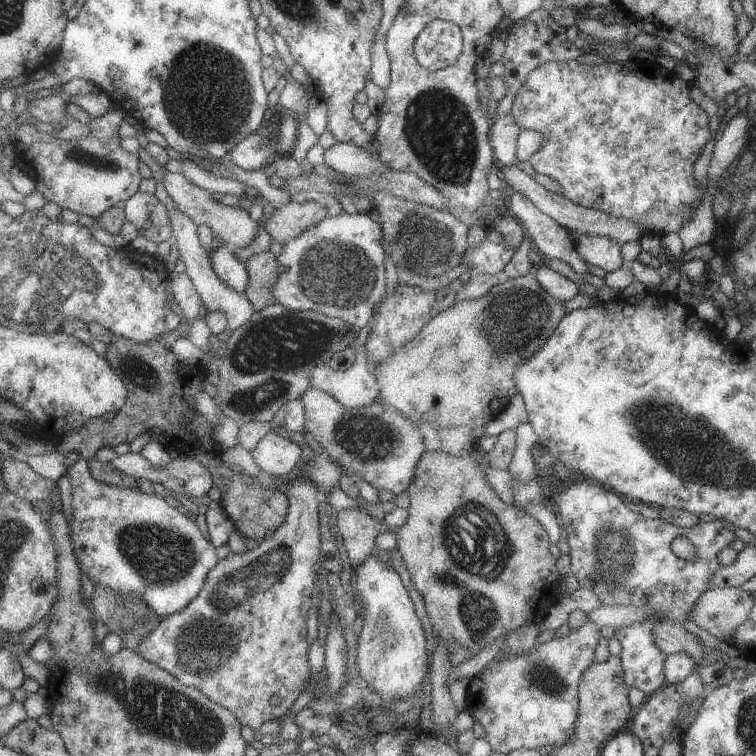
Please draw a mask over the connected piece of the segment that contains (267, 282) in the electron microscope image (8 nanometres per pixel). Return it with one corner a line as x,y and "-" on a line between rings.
271,251
253,254
245,266
249,274
249,281
245,295
256,311
262,307
276,304
271,296
274,283
278,278
277,257

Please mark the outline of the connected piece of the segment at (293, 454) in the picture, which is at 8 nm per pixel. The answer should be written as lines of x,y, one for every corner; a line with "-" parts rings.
272,430
251,452
262,471
273,477
290,475
301,462
301,448
289,438

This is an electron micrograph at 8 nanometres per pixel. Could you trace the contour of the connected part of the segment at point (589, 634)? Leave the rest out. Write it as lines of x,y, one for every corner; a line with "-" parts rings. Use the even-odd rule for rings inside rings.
588,621
575,631
570,631
566,638
553,638
539,645
537,642
527,655
507,657
502,661
496,658
489,668
474,676
465,700
466,709
485,728
485,739
491,744
493,752
505,754
516,748
534,750
563,745
575,734
575,722
579,711
578,683
582,673
594,663
596,649
601,638
597,624

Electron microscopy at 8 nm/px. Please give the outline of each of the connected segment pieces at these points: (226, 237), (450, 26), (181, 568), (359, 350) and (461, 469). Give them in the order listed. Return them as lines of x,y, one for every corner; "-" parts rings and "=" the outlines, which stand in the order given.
163,172
161,180
166,192
174,199
177,208
188,218
191,218
199,227
200,225
209,226
216,234
220,242
224,242
233,248
242,248
251,244
255,239
261,226
261,222
256,222
250,217
248,208
227,207
215,201
210,192
192,183
183,173
=
430,21
415,40
415,57
429,71
454,64
463,49
461,28
450,21
=
84,459
70,465
67,475
71,480
73,510
69,533
80,570
96,587
140,596
158,617
167,617
186,608
198,596
208,573
219,561
216,547
202,534
193,514
181,506
170,506
160,491
147,494
142,489
97,481
89,469
89,461
=
355,346
356,359
346,371
335,371
326,365
316,365
311,374
312,387
333,396
345,407
357,409
378,403
380,387
367,367
364,347
=
482,449
476,450
474,453
470,452
463,457
455,457
442,451
426,451
416,465
415,477
408,489
411,503
408,508
409,515
406,523
394,533
397,540
396,548
403,556
403,562
410,573
411,581
414,583
416,590
422,595
422,598
424,598
433,632
450,650
450,657
452,656
452,647
458,642
460,646
470,650
469,659
473,659
484,647
493,645
510,631
524,626
530,620
536,621
536,614
538,616
544,614
548,608
552,608
564,596
564,593
561,592
563,590
561,589
562,576
556,569
557,559
550,553
551,540
546,529
537,518
528,514
525,508
517,507
514,504
504,504
495,493
495,490
488,486
486,475
479,464
479,458
483,454

